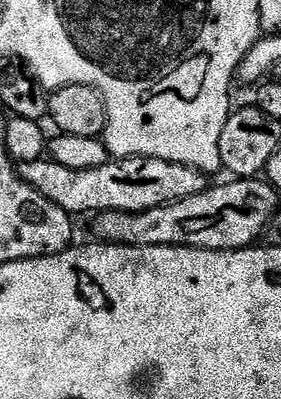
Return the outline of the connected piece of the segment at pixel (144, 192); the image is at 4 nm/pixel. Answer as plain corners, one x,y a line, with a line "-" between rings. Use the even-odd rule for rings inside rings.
45,156
33,162
19,163
18,173
30,188
73,216
95,216
102,212
146,212
150,208
162,208
166,204
180,202
183,198
198,196
198,192
207,190
210,185
209,175
198,168
157,158
110,160
102,164
102,168
85,168
78,172
78,168
62,168
62,164

